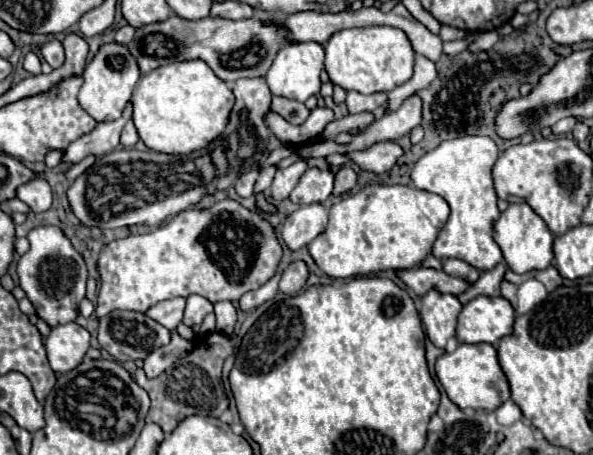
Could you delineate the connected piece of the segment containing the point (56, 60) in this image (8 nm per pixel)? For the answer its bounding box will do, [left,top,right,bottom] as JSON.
[41,39,65,69]

